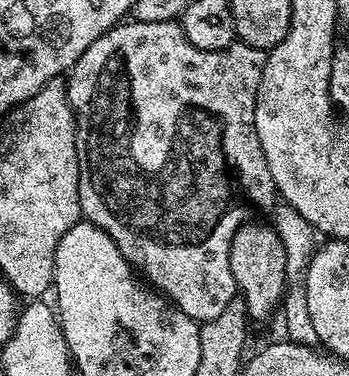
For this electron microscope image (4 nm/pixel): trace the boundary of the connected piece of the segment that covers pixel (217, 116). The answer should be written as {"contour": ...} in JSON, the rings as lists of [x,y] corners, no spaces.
{"contour":[[[125,20],[112,27],[74,63],[66,75],[68,99],[72,111],[76,114],[76,155],[78,156],[78,200],[80,213],[87,221],[94,223],[114,244],[118,244],[118,252],[139,272],[159,293],[163,294],[173,306],[186,316],[190,316],[198,324],[214,320],[237,297],[236,281],[230,272],[230,240],[234,240],[234,232],[245,225],[247,214],[255,210],[275,211],[278,205],[276,185],[270,176],[270,168],[266,164],[266,156],[262,152],[262,144],[258,140],[258,132],[254,124],[254,104],[258,84],[264,67],[265,51],[248,46],[242,41],[235,41],[231,46],[206,52],[202,48],[194,48],[190,40],[186,40],[186,32],[179,21],[170,22],[138,22]]]}

